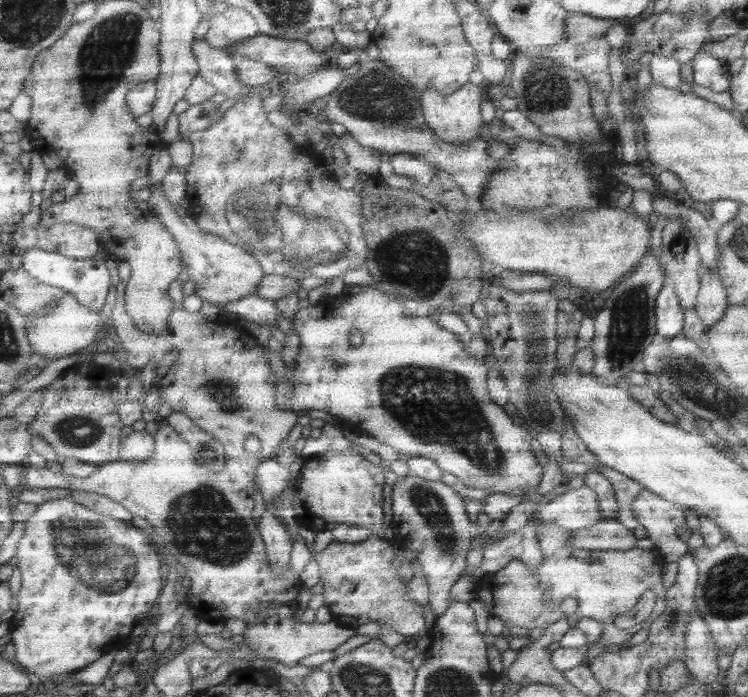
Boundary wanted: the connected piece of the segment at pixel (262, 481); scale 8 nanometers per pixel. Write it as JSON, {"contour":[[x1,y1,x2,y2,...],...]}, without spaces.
{"contour":[[277,458,265,460,257,473,257,484,269,506,274,500,288,490,292,482,292,467,284,466]]}

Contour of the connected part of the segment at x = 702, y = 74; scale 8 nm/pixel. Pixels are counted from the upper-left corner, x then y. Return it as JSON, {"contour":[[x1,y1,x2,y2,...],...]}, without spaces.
{"contour":[[698,52,692,60,694,78,693,85,710,88,714,93,726,92,731,86,732,74,728,64,720,62,718,58]]}

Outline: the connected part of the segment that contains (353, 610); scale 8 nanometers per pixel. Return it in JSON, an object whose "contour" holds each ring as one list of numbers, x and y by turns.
{"contour":[[373,535,360,544,342,544,333,541,331,545,318,552,315,559,318,562,320,580,322,580,325,605,333,612,333,620,340,627,357,630,369,622,380,624,386,632,396,632,403,636,426,633,426,620,423,616,423,606,412,602,405,590,406,581,398,579,397,570,393,566,396,552,380,535]]}

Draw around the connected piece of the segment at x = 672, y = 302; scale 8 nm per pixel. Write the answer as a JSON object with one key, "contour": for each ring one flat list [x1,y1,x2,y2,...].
{"contour":[[666,278,655,300,656,334,664,339,682,335,683,311,672,282]]}

